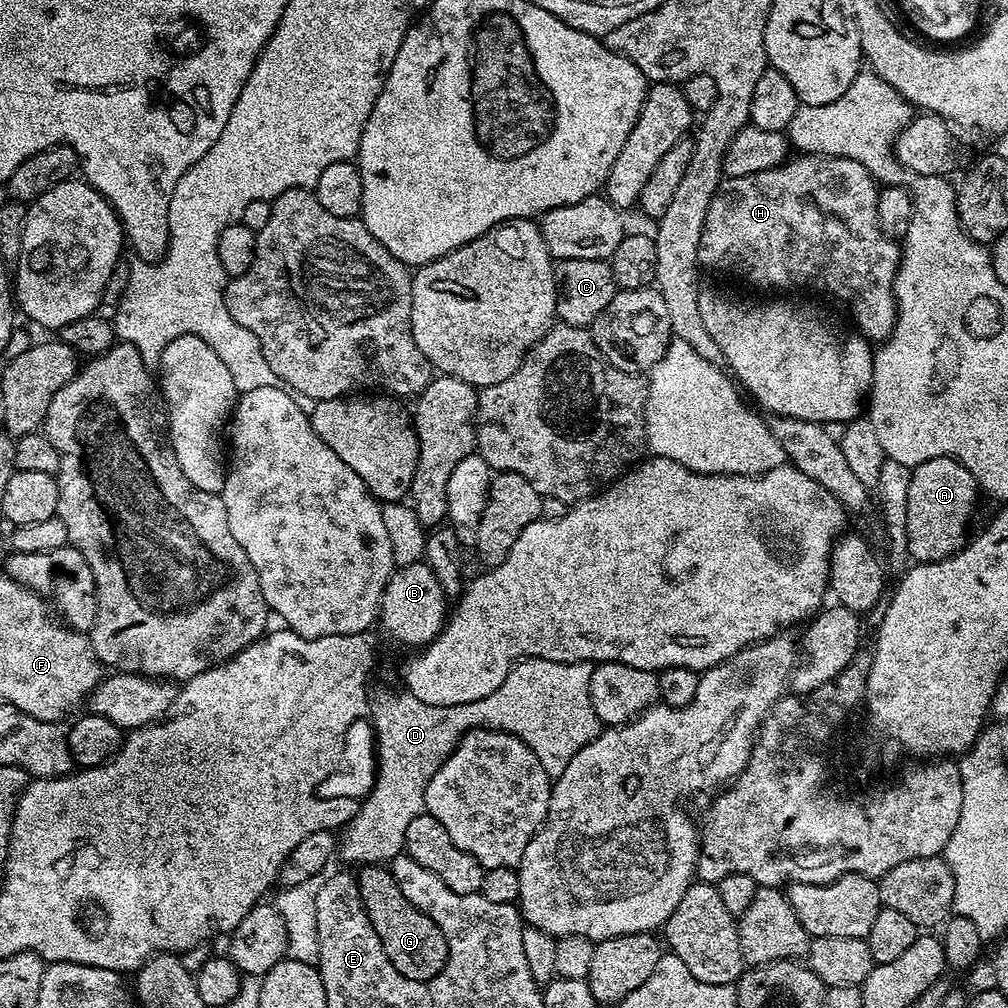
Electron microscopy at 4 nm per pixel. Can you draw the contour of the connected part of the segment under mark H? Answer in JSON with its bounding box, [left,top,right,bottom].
[697,154,902,342]

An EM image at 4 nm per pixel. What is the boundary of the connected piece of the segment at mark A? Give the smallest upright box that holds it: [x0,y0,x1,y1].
[906,458,978,563]

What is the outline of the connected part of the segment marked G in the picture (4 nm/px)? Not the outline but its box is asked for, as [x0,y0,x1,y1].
[358,864,448,981]

